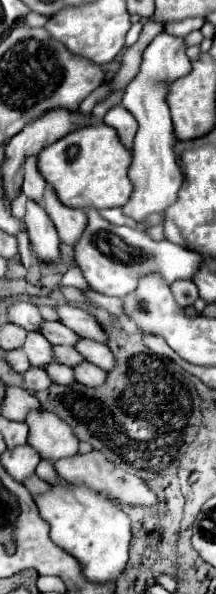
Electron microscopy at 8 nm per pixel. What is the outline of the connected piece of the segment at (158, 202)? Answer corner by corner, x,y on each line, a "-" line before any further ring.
162,32
144,50
140,70
132,78
132,82
126,86
126,92
122,98
122,106
140,124
140,130
134,140
132,164
128,170
128,178
134,190
132,190
130,200
122,206
122,212
134,218
138,224
154,212
164,212
164,208
168,208
176,200
176,192
182,184
182,172
180,172
180,166
176,164
176,156
172,150
172,146
178,140
172,132
172,118
166,104
166,94
168,94
170,84
188,72
190,72
190,60
186,56
184,40
168,32

